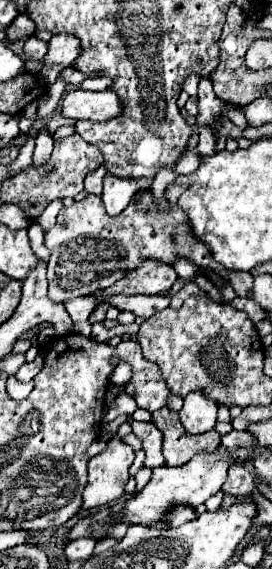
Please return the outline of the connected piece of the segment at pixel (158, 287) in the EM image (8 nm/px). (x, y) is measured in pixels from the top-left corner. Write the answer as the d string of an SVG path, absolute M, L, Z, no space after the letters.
M143 260L139 268L127 272L125 278L121 278L113 286L97 290L95 294L91 294L91 298L105 300L115 294L165 294L175 280L175 270L169 264L159 260Z

